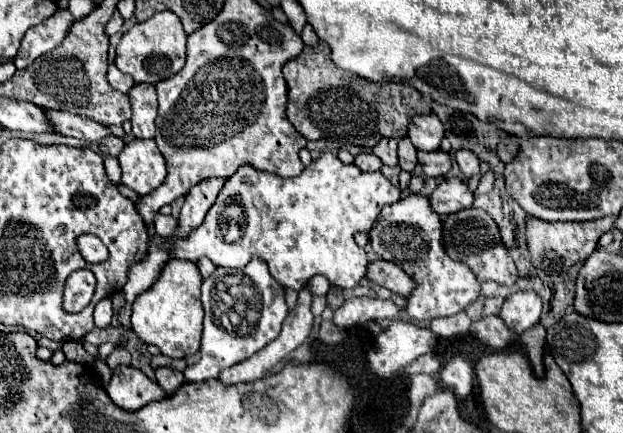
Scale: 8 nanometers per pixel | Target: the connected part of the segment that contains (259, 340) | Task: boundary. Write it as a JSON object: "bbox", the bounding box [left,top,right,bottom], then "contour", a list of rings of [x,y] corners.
{"bbox":[184,258,288,382],"contour":[[[252,258],[242,268],[216,268],[202,284],[202,304],[206,312],[200,348],[202,358],[198,364],[184,370],[186,382],[218,378],[224,368],[250,358],[280,334],[282,322],[288,316],[284,286],[272,278],[268,264],[262,258]]]}

